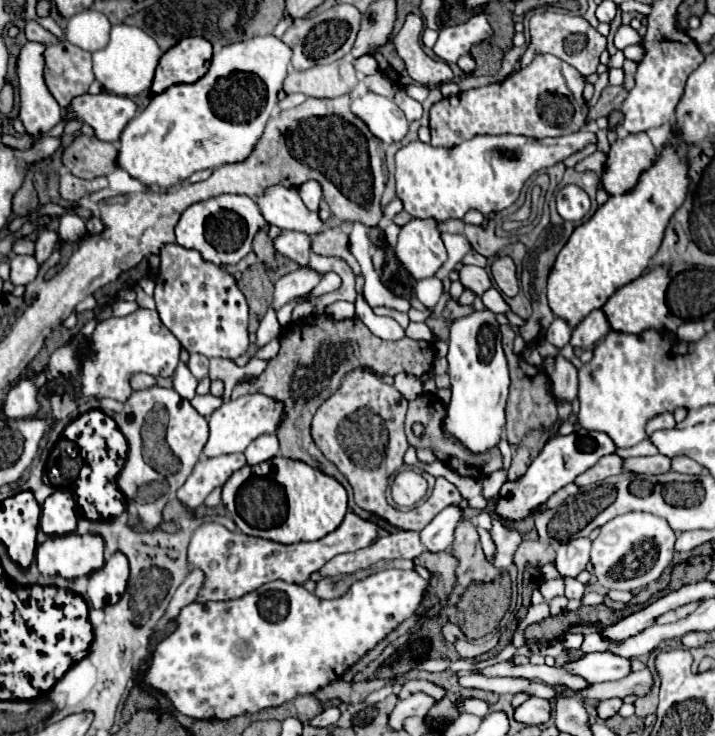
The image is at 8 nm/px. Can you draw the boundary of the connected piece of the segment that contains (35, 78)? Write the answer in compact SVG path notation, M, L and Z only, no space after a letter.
M26 43L18 57L18 79L20 79L20 121L26 127L26 133L40 141L44 133L48 133L60 119L62 119L62 107L56 103L56 99L50 95L46 83L44 83L44 45L42 43Z

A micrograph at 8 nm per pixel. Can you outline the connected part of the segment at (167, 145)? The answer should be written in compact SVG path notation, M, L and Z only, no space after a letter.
M264 35L252 37L240 43L230 43L214 53L210 69L196 83L178 83L154 95L144 111L140 111L122 131L116 163L132 177L146 185L158 185L160 189L172 189L182 179L188 179L194 171L214 169L224 163L244 161L262 137L264 125L270 119L274 105L278 103L278 91L286 79L292 49L278 37Z

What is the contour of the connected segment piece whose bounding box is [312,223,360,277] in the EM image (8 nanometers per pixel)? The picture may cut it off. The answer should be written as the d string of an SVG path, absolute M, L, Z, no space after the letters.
M336 223L330 225L328 231L322 231L320 235L314 237L312 245L314 245L314 253L318 253L322 257L338 257L350 265L350 269L354 271L356 277L360 275L360 265L348 249L348 233L344 233L340 225L336 225Z

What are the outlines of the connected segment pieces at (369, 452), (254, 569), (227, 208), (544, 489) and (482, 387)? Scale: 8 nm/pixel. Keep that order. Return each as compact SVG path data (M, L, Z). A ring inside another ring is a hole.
M362 369L352 371L342 381L340 389L320 405L316 411L310 431L318 449L324 453L328 461L332 461L338 471L348 479L354 489L354 501L358 507L378 515L390 525L404 531L420 531L424 529L444 507L458 503L462 499L458 487L444 477L436 479L434 493L428 501L414 507L410 513L402 513L388 505L386 501L386 485L394 469L402 467L402 457L408 449L408 441L404 435L404 415L408 401L396 391L394 385L384 385L376 375L366 373Z
M352 511L346 513L344 521L336 531L324 535L322 539L310 543L292 543L292 545L282 545L260 537L248 537L240 531L228 531L218 523L204 523L194 531L188 547L190 565L200 567L206 573L206 583L202 585L196 601L206 603L206 601L238 599L274 579L302 585L304 581L308 581L310 573L318 571L328 559L332 559L338 553L350 553L362 549L370 545L376 539L376 535L378 535L378 527L370 521L360 519Z
M218 195L194 203L182 213L176 225L176 243L200 251L206 261L216 265L236 265L252 251L252 239L264 227L264 223L266 221L260 215L254 199L246 195Z
M578 429L570 435L558 435L558 437L550 439L544 445L542 453L532 461L532 465L528 467L524 477L520 477L518 481L504 483L504 487L500 491L500 499L496 501L496 513L506 521L518 521L518 519L530 515L534 509L544 505L558 489L572 483L580 473L590 469L598 459L602 459L604 455L610 455L614 451L616 451L616 445L612 443L612 439L598 431Z
M474 311L468 317L456 319L450 327L448 375L452 399L446 407L442 429L458 439L472 453L484 453L496 447L504 433L504 407L508 397L508 363L500 343L498 321L492 311Z

